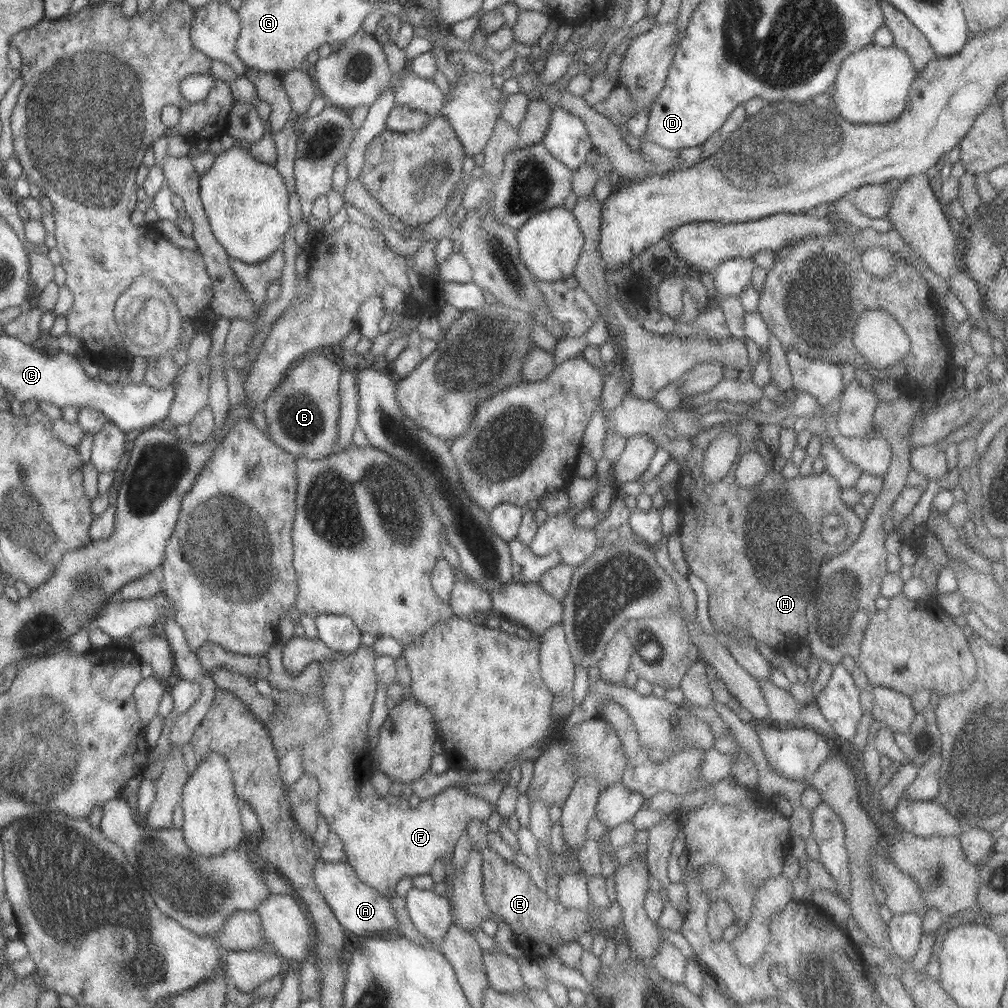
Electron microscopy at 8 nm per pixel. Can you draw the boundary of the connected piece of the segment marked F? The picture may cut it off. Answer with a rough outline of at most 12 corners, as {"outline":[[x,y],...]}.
{"outline":[[371,646],[320,662],[275,711],[359,881],[391,896],[451,860],[491,806],[459,786],[409,807],[369,784]]}

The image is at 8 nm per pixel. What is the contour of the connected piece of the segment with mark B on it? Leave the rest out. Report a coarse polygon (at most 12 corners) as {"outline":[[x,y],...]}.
{"outline":[[300,359],[264,400],[266,434],[295,459],[336,448],[343,366]]}

